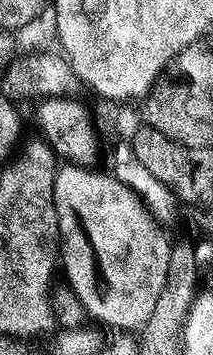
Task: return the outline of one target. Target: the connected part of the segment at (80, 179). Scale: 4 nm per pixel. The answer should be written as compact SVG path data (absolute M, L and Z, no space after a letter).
M63 165L55 173L51 193L53 226L57 232L57 259L61 264L61 275L67 278L66 286L79 298L88 316L107 327L116 327L119 333L135 333L149 321L157 297L165 289L169 273L169 261L173 252L167 245L160 226L151 218L150 212L139 202L123 183L112 174L102 175L90 171L87 165Z

